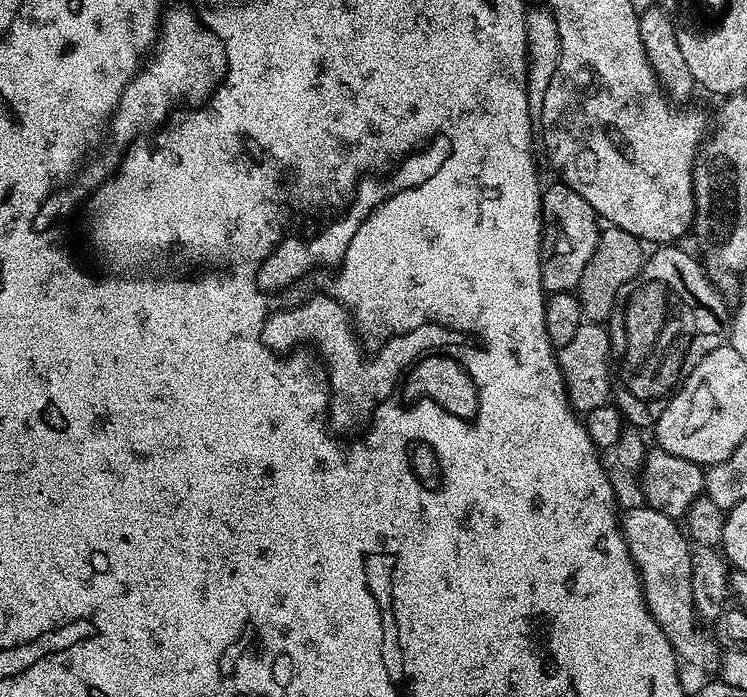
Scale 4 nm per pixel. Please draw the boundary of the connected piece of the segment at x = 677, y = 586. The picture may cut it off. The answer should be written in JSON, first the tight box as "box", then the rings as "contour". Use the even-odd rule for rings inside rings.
{"box":[620,506,722,673],"contour":[[[641,506],[623,513],[620,531],[628,543],[628,552],[640,574],[640,587],[644,589],[644,601],[650,614],[666,638],[670,638],[677,657],[685,665],[693,664],[704,672],[715,673],[722,655],[721,645],[711,631],[698,623],[694,598],[692,597],[692,554],[685,529],[657,508]]]}

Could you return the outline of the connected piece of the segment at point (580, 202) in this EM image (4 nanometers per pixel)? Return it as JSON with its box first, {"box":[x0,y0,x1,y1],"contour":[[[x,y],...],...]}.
{"box":[541,182,602,294],"contour":[[[563,182],[555,183],[543,189],[541,201],[545,221],[556,220],[556,228],[547,229],[546,255],[542,260],[542,282],[544,291],[548,294],[579,289],[582,270],[586,270],[586,262],[594,258],[594,250],[602,231],[602,221],[590,202],[586,202],[586,198],[578,194],[578,190],[570,190],[570,186]]]}

